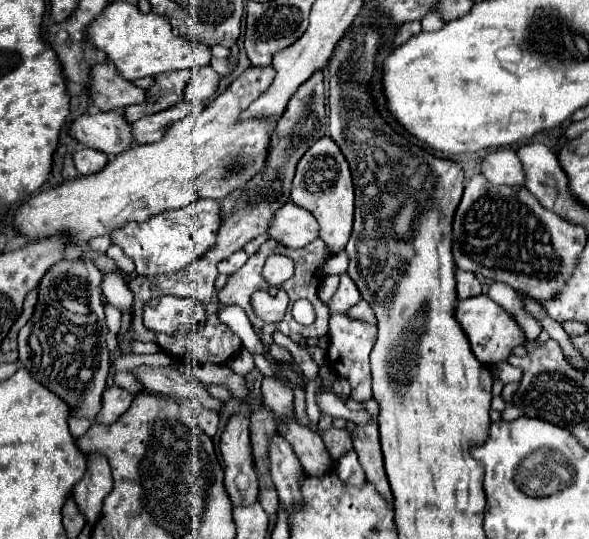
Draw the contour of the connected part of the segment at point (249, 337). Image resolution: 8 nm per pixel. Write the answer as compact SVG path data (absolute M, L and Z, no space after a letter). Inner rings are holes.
M231 305L231 307L223 309L223 311L219 311L219 319L221 319L221 323L229 325L229 327L241 337L243 347L245 347L251 355L263 355L263 353L265 353L263 343L259 343L259 339L255 337L255 331L253 331L251 323L249 323L247 315L245 315L241 309L237 309L237 307Z

